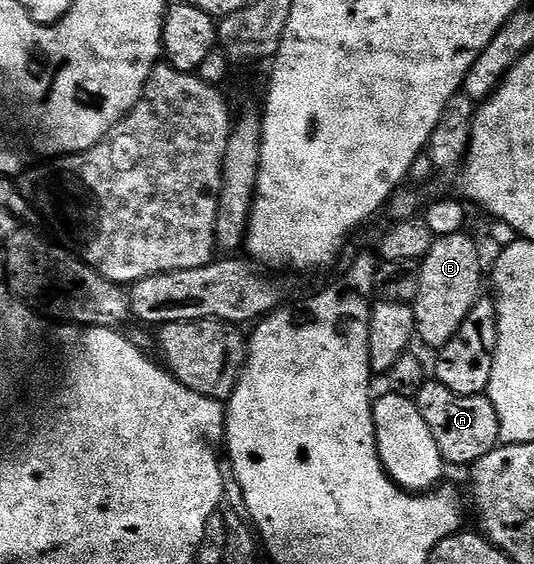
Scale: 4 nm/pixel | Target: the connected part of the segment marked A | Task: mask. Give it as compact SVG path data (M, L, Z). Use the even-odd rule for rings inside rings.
M428 379L417 388L414 400L418 411L422 411L422 419L426 419L426 427L430 427L430 435L434 435L434 443L438 443L438 451L442 451L449 466L471 467L475 461L482 459L482 455L494 451L501 444L498 411L494 411L494 403L490 403L487 395L458 395L441 381Z

